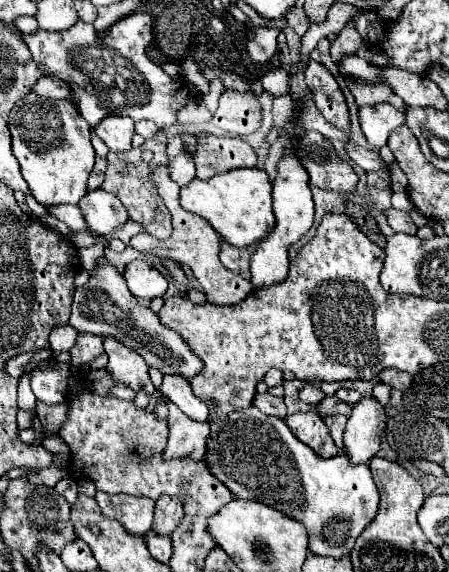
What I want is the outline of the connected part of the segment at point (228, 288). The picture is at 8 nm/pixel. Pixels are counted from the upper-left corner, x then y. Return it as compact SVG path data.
M165 165L157 167L151 179L153 179L153 184L157 191L159 191L161 199L172 216L173 231L171 237L169 237L169 241L159 241L159 239L155 239L149 233L139 233L139 235L135 235L131 239L129 245L133 249L137 249L139 253L149 253L160 258L170 258L173 261L177 261L179 265L191 267L193 275L197 277L197 281L203 287L203 293L205 293L207 301L211 301L211 303L217 303L217 305L235 305L241 299L245 299L253 291L251 283L247 279L243 279L241 275L235 275L235 273L227 271L221 265L221 261L219 261L219 245L221 245L219 235L209 227L209 223L205 223L203 217L193 215L193 213L185 211L179 205L180 187L175 181L171 181L167 167Z

